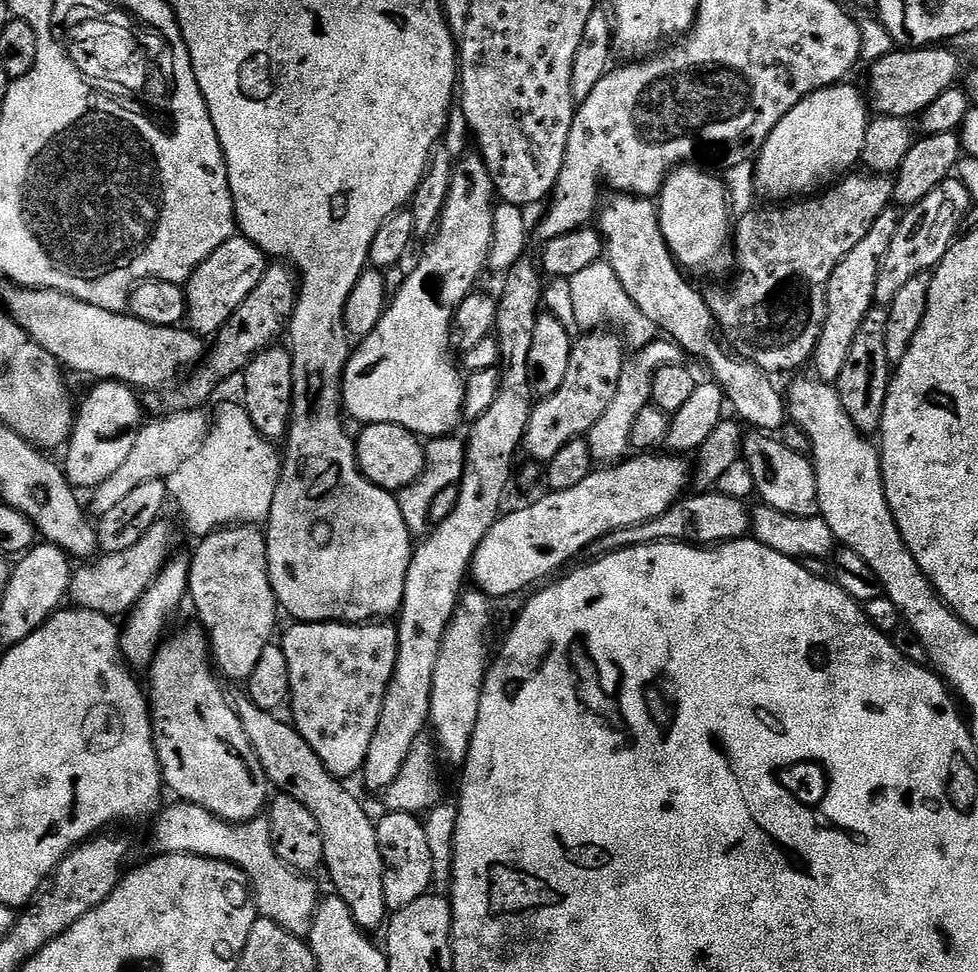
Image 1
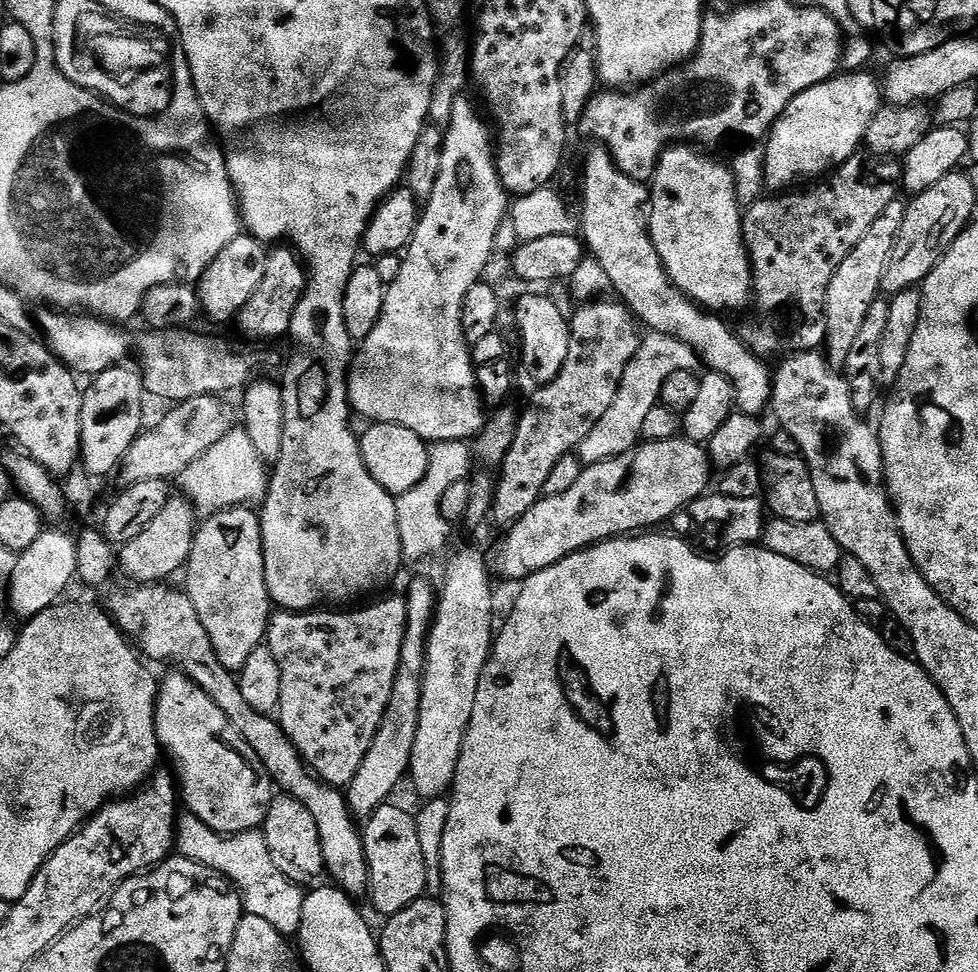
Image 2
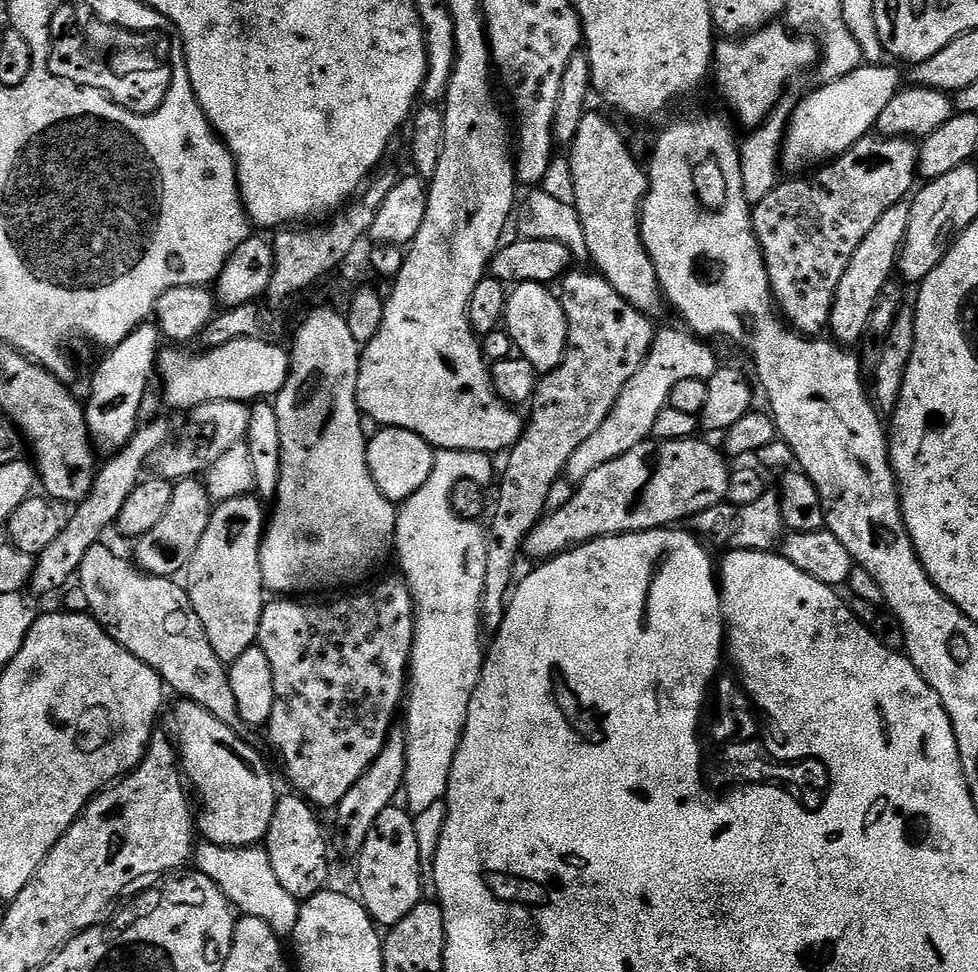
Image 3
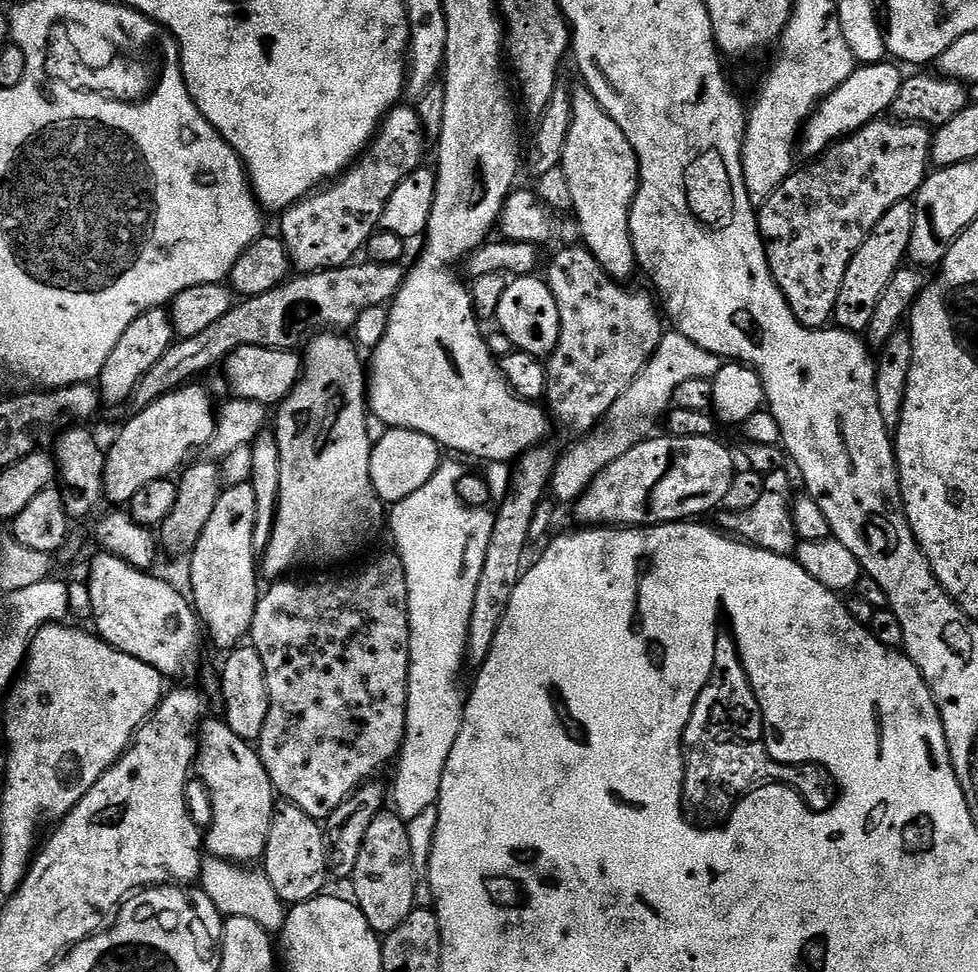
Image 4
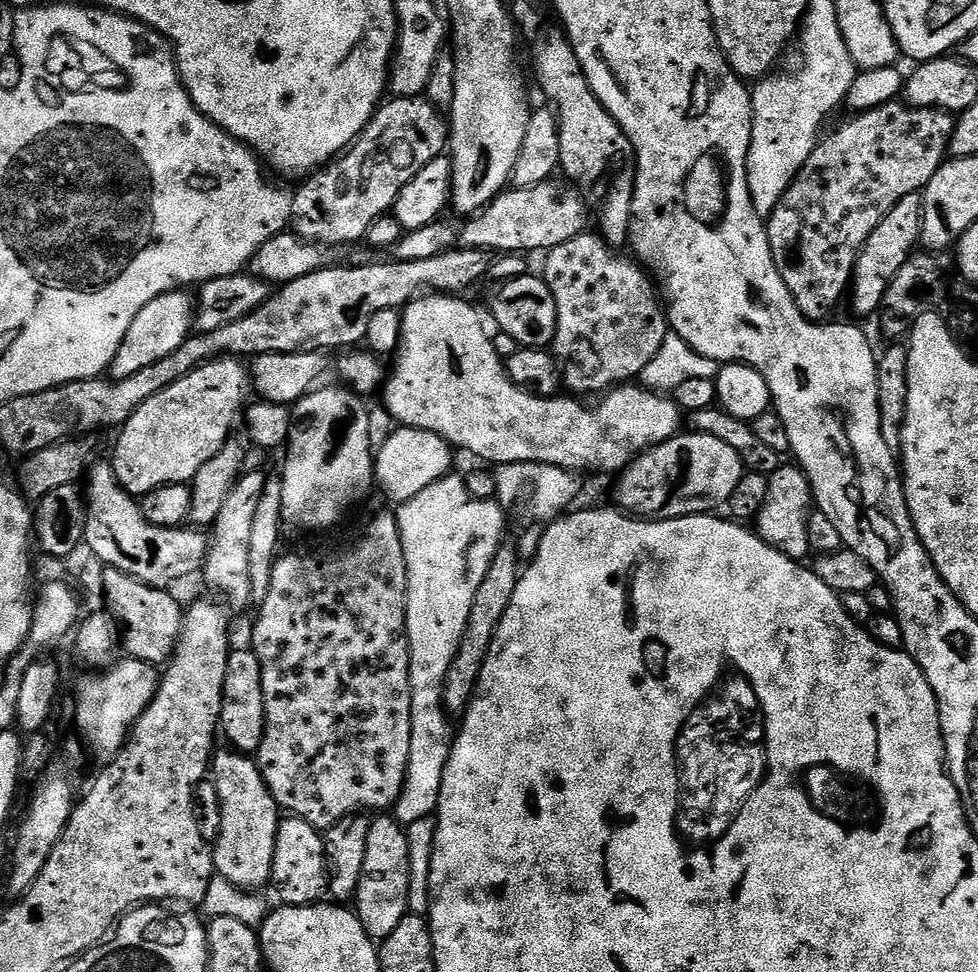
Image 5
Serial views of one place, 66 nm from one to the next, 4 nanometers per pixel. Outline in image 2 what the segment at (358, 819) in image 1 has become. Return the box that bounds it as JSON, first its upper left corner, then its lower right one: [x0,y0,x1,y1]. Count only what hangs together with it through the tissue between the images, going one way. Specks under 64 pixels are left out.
[102,583,368,898]

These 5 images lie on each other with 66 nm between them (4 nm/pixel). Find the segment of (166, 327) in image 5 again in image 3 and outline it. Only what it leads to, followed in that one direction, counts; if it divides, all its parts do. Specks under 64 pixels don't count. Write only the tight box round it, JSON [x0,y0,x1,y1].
[86,323,162,450]

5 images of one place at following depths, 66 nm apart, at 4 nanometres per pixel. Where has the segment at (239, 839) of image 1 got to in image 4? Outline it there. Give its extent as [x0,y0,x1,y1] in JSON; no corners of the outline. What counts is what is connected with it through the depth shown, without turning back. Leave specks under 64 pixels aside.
[198,855,288,934]

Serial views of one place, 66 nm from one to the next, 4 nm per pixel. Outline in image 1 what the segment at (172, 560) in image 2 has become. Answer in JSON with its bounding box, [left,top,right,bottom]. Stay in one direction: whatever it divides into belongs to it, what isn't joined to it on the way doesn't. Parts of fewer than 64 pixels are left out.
[68,520,176,618]

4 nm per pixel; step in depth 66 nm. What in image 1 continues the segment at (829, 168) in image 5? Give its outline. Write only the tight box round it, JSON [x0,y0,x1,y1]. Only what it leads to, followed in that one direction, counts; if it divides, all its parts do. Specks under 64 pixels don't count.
[706,175,894,374]

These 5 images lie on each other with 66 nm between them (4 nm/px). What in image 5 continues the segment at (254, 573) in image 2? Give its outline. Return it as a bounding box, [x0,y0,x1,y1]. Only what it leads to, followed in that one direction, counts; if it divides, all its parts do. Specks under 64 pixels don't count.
[202,471,265,609]

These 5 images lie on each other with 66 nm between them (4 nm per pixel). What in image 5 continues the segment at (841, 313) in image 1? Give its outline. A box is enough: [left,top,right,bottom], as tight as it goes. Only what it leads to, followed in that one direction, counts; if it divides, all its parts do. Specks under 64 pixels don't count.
[850,193,924,317]

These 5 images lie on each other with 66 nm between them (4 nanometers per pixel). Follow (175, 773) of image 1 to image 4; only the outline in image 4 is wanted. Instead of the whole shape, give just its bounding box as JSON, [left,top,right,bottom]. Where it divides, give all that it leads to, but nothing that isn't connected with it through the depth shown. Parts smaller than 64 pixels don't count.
[195,719,278,866]

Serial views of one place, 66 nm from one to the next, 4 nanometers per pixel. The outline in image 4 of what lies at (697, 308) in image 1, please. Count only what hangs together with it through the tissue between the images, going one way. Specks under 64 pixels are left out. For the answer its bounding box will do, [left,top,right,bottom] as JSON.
[559,86,640,282]

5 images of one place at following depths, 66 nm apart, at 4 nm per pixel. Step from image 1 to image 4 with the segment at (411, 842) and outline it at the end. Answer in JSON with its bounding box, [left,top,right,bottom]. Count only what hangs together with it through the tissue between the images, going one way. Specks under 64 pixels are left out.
[350,810,418,934]

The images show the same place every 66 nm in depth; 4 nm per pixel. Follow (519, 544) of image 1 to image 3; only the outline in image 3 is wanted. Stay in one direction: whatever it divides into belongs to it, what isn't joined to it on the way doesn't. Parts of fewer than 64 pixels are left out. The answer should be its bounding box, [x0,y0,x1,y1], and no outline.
[524,438,730,562]

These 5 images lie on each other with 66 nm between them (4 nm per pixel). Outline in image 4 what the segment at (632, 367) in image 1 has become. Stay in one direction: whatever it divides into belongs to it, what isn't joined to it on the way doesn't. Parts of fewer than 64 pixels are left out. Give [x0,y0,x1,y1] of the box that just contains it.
[550,330,721,504]

